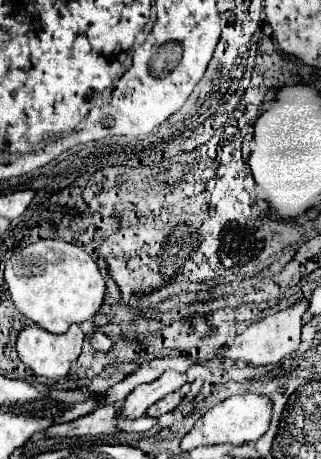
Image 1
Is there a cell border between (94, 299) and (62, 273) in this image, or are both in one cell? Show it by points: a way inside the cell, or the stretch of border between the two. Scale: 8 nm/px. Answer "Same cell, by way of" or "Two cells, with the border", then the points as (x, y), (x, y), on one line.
Same cell, by way of (76, 285)

